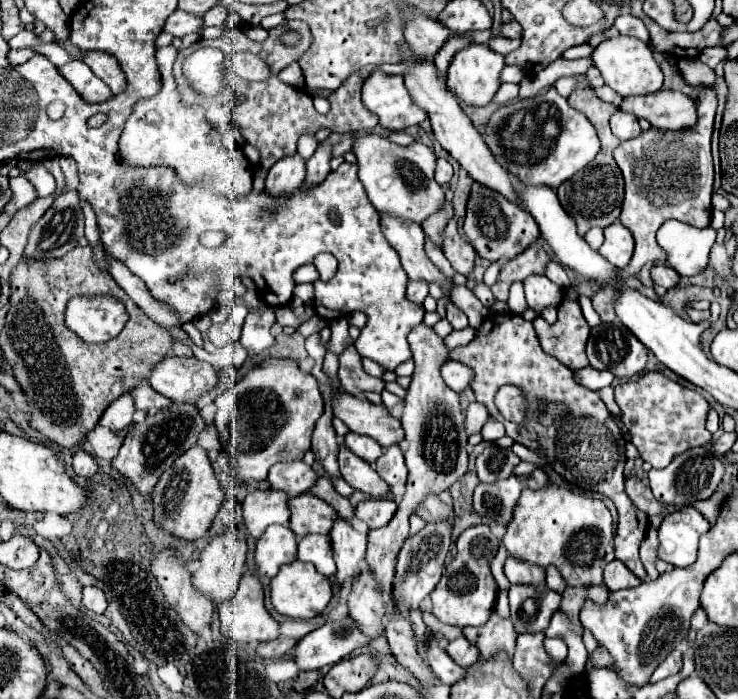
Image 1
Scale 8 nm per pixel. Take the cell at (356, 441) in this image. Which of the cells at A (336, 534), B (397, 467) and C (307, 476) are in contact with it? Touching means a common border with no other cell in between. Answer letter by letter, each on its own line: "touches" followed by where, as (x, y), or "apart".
A: apart
B: touches (379, 457)
C: apart

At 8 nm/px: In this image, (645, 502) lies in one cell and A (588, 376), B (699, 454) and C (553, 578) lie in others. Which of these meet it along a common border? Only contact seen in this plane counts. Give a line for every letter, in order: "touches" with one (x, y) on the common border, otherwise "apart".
A: apart
B: touches (656, 498)
C: apart

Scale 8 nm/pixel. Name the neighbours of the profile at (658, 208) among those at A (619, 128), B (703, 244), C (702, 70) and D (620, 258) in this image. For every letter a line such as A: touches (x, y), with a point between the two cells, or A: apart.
A: touches (633, 137)
B: touches (678, 221)
C: touches (705, 85)
D: touches (634, 243)

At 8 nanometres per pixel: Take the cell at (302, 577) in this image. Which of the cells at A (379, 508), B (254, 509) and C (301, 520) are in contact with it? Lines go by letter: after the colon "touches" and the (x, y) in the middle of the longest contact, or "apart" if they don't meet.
A: apart
B: apart
C: apart

